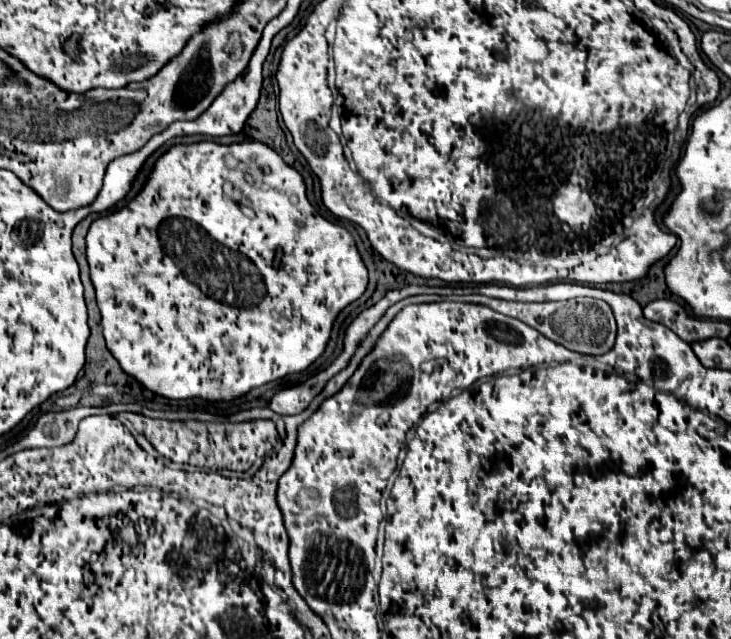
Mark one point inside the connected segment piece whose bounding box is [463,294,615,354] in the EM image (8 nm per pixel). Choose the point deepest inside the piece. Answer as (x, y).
(584, 325)

